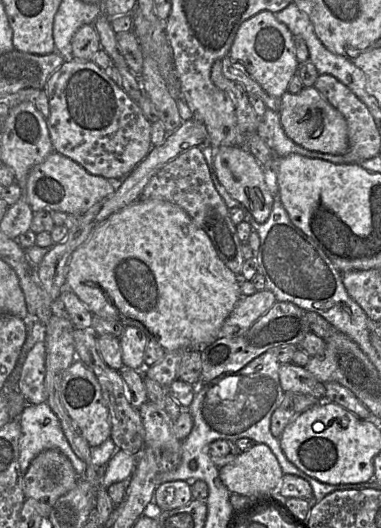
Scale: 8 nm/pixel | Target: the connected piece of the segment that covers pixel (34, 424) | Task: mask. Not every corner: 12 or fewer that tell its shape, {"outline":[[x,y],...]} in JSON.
{"outline":[[28,403],[19,421],[23,475],[37,455],[57,449],[83,476],[73,451],[47,403]]}

